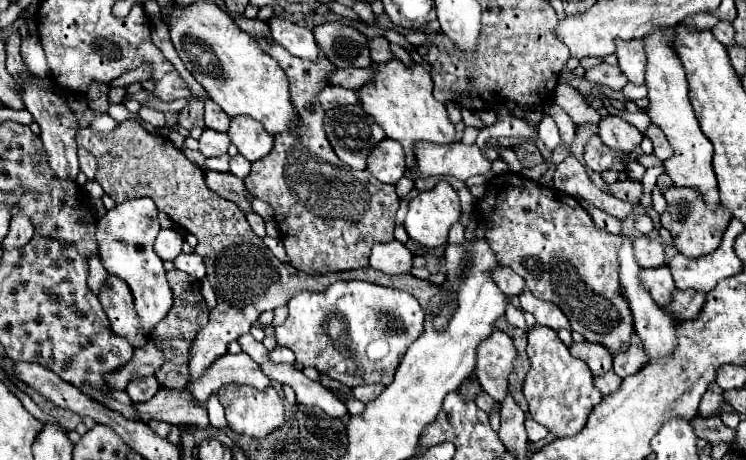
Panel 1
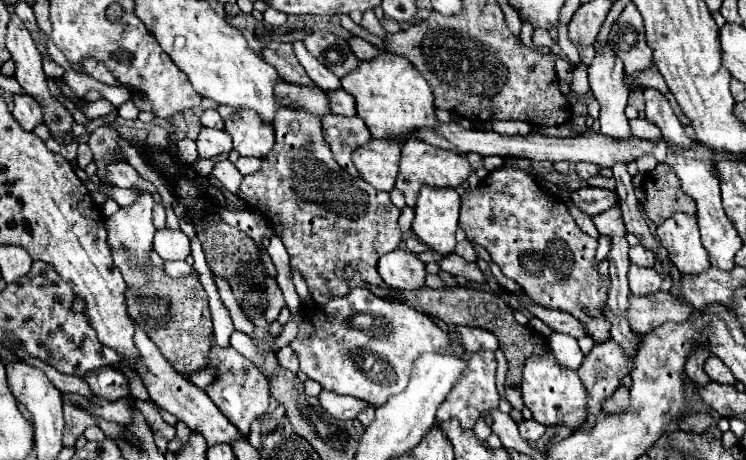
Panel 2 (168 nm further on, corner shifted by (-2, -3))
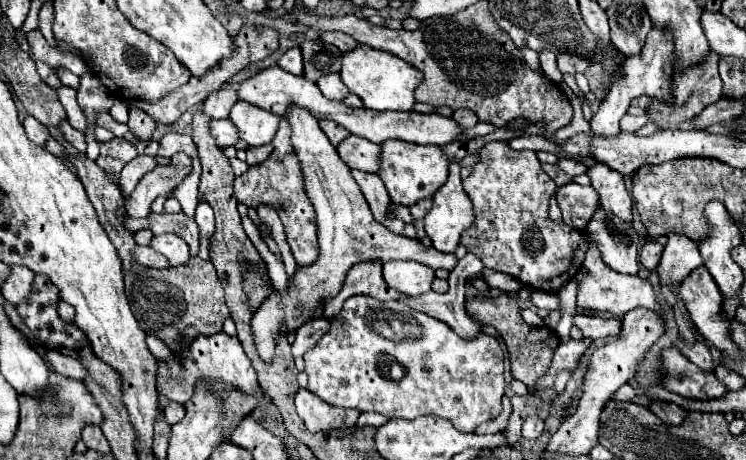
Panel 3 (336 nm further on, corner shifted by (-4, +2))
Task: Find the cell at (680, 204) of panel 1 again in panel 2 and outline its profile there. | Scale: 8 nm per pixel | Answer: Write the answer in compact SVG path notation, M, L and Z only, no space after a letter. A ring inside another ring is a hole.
M676 212L658 226L656 234L682 274L700 274L712 266L706 248L702 248L696 216Z

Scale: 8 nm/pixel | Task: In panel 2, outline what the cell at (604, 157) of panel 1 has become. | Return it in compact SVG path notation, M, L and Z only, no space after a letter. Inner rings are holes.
M578 162L576 164L576 172L584 178L584 180L588 180L588 178L592 178L592 176L598 176L598 172L600 172L600 168L598 168L598 164L590 164L590 162Z

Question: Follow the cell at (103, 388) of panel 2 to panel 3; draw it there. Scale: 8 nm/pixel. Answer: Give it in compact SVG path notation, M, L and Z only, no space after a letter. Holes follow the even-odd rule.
M46 351L46 361L52 365L52 369L60 375L66 375L70 379L84 379L88 377L88 371L84 367L80 367L80 361L74 357L66 357L60 351Z

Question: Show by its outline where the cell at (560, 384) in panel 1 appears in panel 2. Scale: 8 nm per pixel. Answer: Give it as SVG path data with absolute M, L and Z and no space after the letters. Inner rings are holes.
M546 344L540 354L534 354L524 364L522 400L530 408L532 418L544 426L566 426L578 430L586 420L586 388L576 370L558 364L552 348Z

